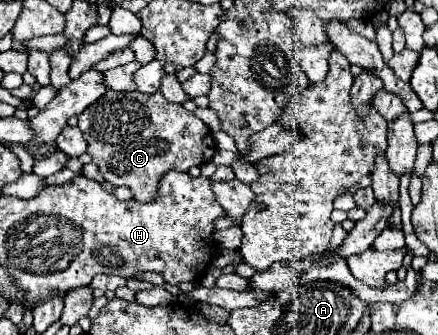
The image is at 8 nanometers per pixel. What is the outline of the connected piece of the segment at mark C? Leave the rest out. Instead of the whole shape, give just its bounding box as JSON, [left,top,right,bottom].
[78,91,214,203]

